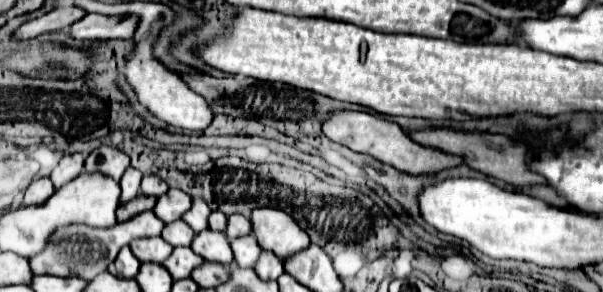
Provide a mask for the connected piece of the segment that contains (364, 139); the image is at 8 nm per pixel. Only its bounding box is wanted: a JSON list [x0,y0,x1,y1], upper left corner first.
[323,112,463,176]

